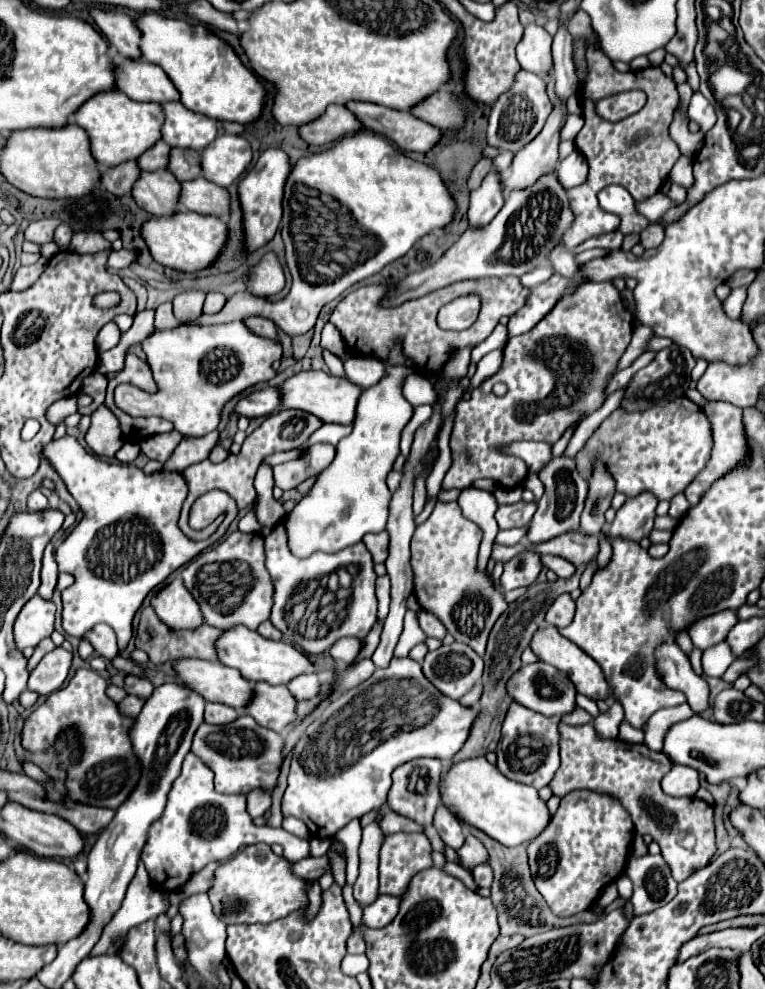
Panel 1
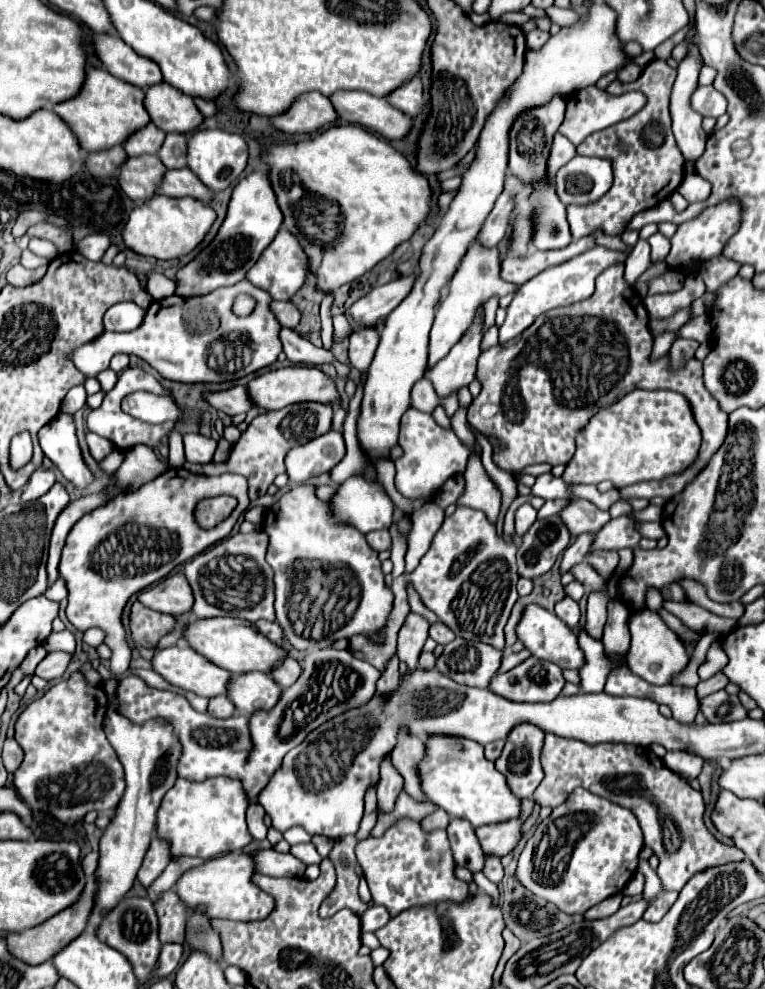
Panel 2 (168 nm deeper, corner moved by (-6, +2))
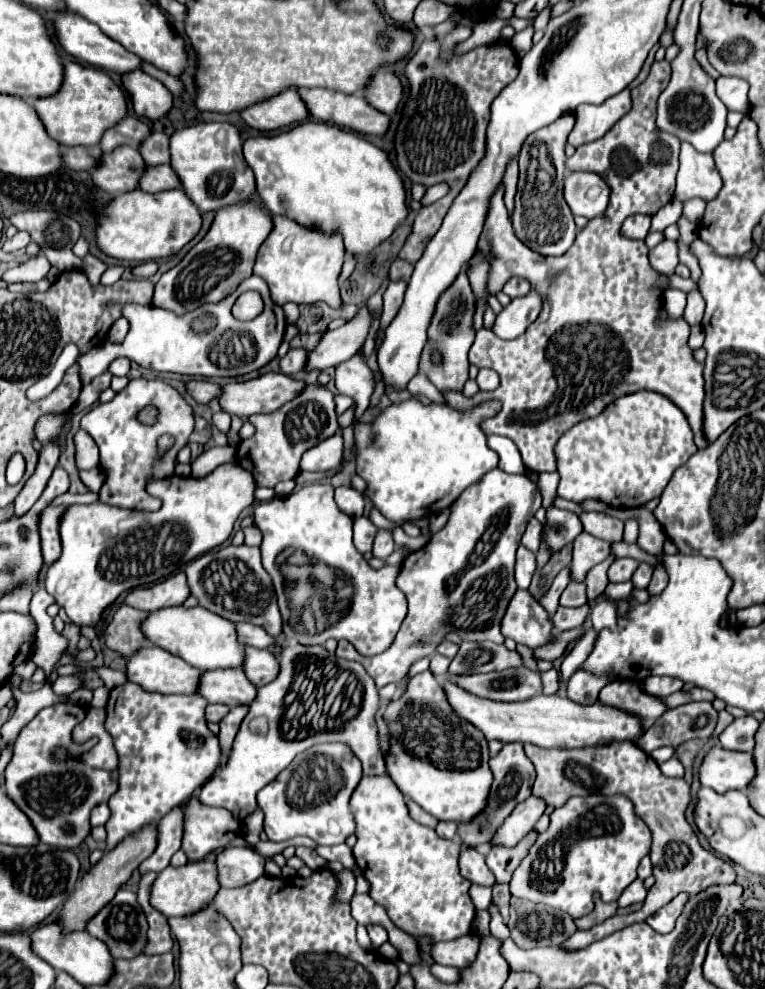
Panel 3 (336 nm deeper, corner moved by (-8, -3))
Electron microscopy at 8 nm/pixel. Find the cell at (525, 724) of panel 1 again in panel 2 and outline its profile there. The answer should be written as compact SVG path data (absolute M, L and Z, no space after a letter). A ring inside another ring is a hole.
M518 725L510 731L502 755L494 761L516 797L532 797L544 777L540 765L542 741L544 731L534 725Z

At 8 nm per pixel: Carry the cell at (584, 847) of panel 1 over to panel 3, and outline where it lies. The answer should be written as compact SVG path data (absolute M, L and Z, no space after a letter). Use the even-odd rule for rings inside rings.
M574 796L564 806L556 808L550 814L550 826L546 832L538 834L532 850L528 850L526 858L514 870L510 880L510 894L518 898L526 898L530 902L540 902L558 910L568 912L572 918L586 916L594 910L594 894L600 896L602 902L618 900L628 884L636 880L636 870L640 860L650 852L650 830L648 826L636 818L632 810L632 802L624 796Z

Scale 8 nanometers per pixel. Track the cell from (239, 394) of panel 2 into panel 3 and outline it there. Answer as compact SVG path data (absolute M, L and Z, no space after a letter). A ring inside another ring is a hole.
M204 380L188 382L186 390L198 404L204 404L204 406L208 406L212 400L218 400L222 396L222 386L212 384L212 382L204 382Z

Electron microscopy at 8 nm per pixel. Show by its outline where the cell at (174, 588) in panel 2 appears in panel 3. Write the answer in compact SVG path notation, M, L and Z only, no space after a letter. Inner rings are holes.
M180 570L156 586L130 590L126 596L126 604L144 612L156 612L168 606L182 606L188 596L190 590L186 584L186 574Z

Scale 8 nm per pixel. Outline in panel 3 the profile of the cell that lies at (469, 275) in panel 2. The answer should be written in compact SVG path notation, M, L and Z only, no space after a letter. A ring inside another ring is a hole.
M412 396L400 404L388 406L372 424L356 424L354 436L358 442L358 476L368 482L366 496L374 502L374 506L392 522L420 520L432 512L432 506L446 504L448 508L456 498L472 484L480 482L480 478L498 468L498 454L488 448L486 434L480 430L480 420L496 414L500 410L498 402L480 404L472 412L460 414L452 410L448 404L422 404L420 398Z

